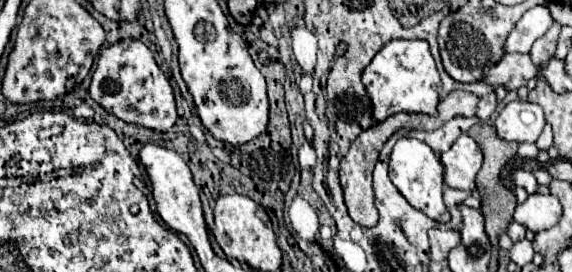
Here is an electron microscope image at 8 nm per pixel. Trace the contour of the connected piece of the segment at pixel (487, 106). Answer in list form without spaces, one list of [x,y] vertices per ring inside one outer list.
[[[493,91],[493,93],[487,93],[485,97],[481,97],[479,109],[477,109],[477,117],[481,121],[487,121],[493,115],[495,109],[497,109],[497,97],[495,97],[495,91]]]

